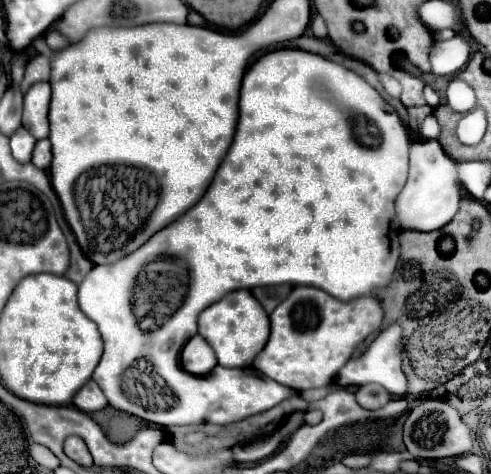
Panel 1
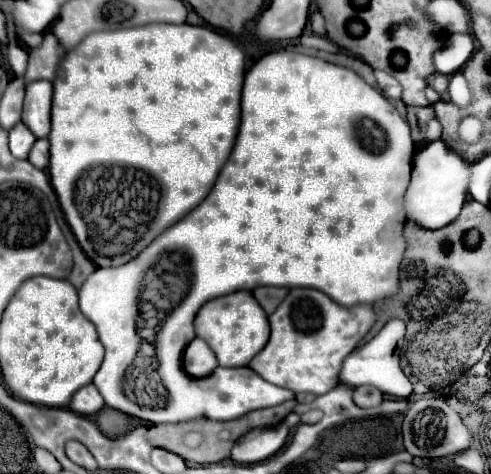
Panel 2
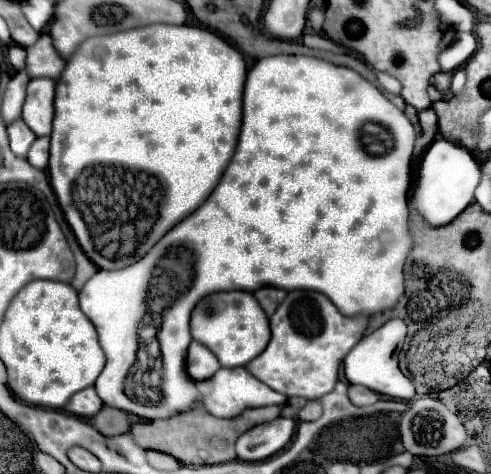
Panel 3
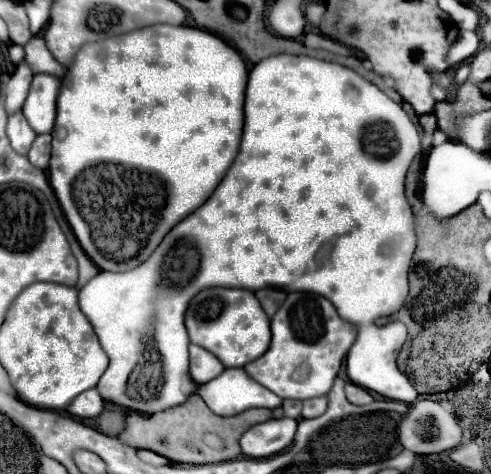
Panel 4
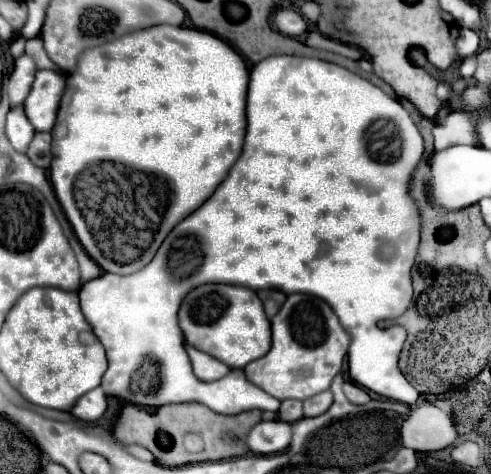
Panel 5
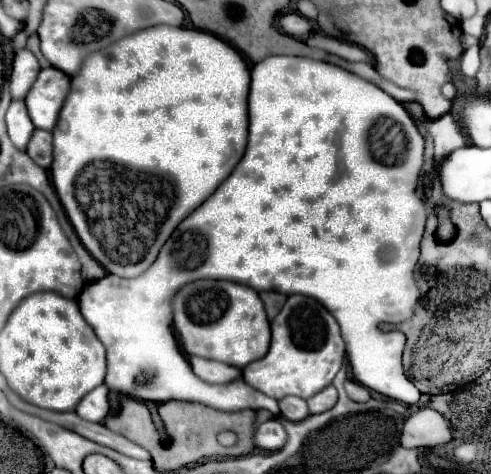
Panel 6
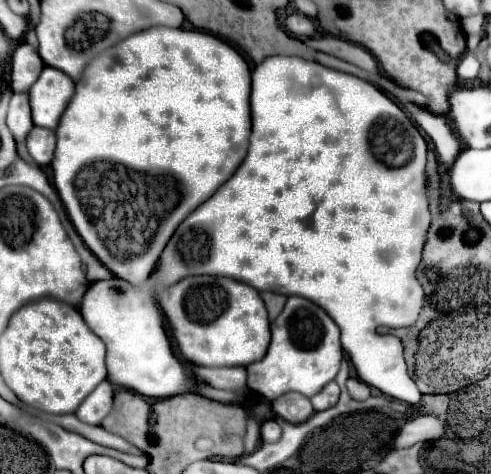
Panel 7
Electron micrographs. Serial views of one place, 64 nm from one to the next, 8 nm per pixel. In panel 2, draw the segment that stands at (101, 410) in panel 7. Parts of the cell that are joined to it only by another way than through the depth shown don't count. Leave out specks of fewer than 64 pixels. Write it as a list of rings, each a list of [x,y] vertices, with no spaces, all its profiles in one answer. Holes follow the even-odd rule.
[[[88,384],[84,388],[80,388],[74,396],[72,396],[72,402],[70,402],[70,410],[80,414],[80,416],[92,416],[96,414],[100,408],[104,406],[104,400],[100,396],[100,392],[96,390],[94,384]]]

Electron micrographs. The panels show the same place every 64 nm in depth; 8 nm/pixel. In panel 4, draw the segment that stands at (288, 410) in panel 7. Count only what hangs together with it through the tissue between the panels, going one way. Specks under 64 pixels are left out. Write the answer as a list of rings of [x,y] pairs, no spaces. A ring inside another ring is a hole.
[[[284,400],[282,402],[282,416],[284,418],[294,418],[300,420],[300,412],[302,412],[302,402],[300,400]]]

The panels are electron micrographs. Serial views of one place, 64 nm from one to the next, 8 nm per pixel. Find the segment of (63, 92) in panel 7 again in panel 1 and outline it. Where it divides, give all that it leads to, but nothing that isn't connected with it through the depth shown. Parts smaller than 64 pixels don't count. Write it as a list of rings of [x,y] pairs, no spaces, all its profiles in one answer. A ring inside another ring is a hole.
[[[36,82],[24,94],[22,126],[28,128],[28,132],[32,132],[36,140],[42,140],[48,136],[48,104],[50,104],[48,82]]]

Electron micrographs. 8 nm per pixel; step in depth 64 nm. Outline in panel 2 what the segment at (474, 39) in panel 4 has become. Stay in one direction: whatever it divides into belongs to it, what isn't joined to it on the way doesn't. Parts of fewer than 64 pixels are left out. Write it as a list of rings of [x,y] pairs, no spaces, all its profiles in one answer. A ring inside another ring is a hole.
[[[452,36],[452,44],[446,44],[434,54],[438,72],[458,72],[474,52],[472,36]]]

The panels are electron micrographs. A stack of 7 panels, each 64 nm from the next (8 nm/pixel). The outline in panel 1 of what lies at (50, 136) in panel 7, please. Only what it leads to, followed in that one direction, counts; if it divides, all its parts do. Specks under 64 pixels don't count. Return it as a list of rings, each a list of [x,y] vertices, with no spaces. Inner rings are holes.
[[[40,140],[36,142],[36,148],[32,152],[32,164],[46,170],[50,166],[52,160],[52,152],[50,152],[50,142],[48,140]]]

